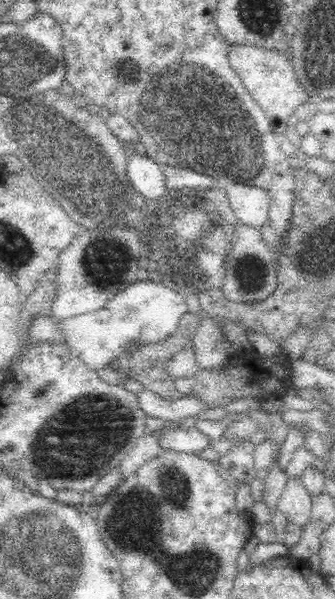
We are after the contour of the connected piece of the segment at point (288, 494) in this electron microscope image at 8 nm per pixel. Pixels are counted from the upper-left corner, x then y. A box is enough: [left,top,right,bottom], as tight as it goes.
[269,476,312,528]

